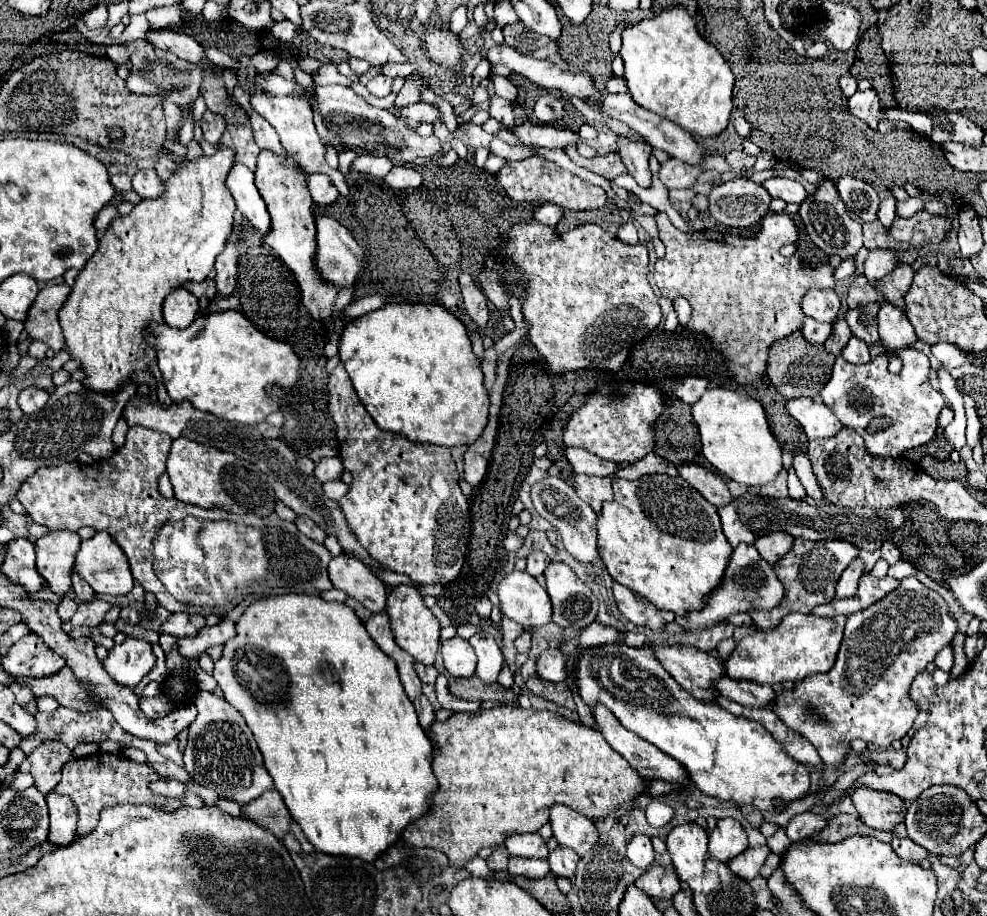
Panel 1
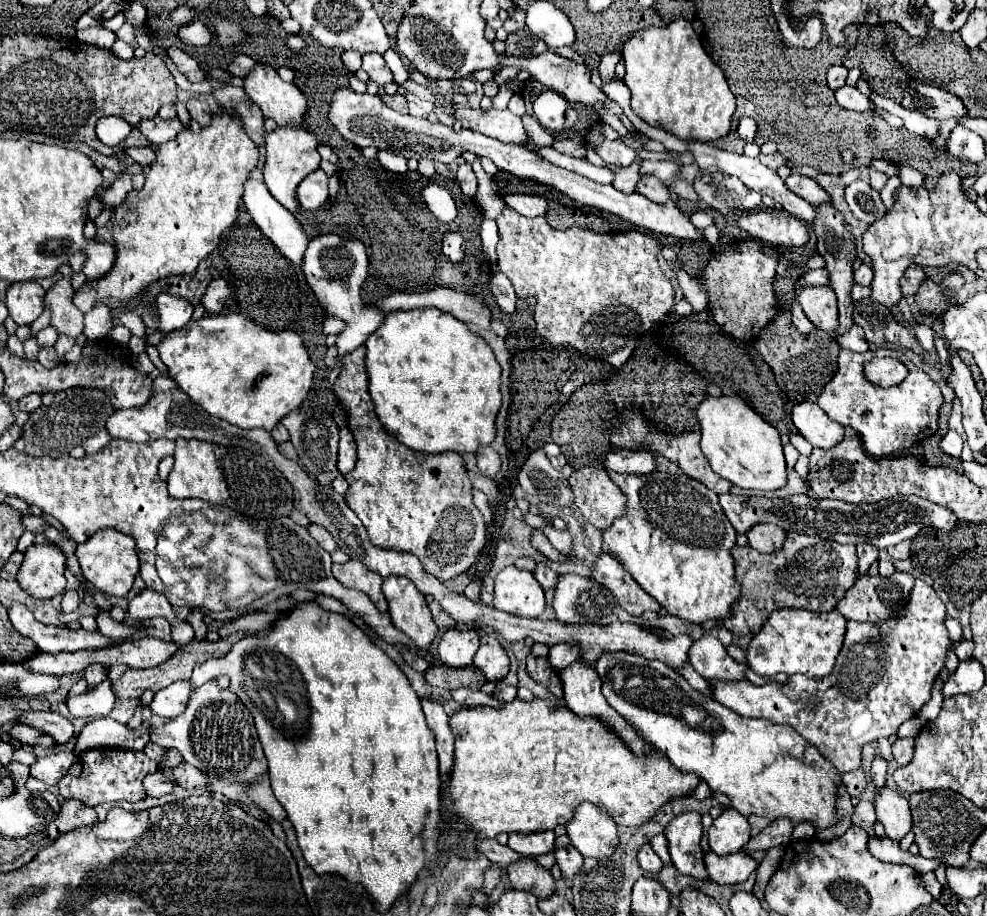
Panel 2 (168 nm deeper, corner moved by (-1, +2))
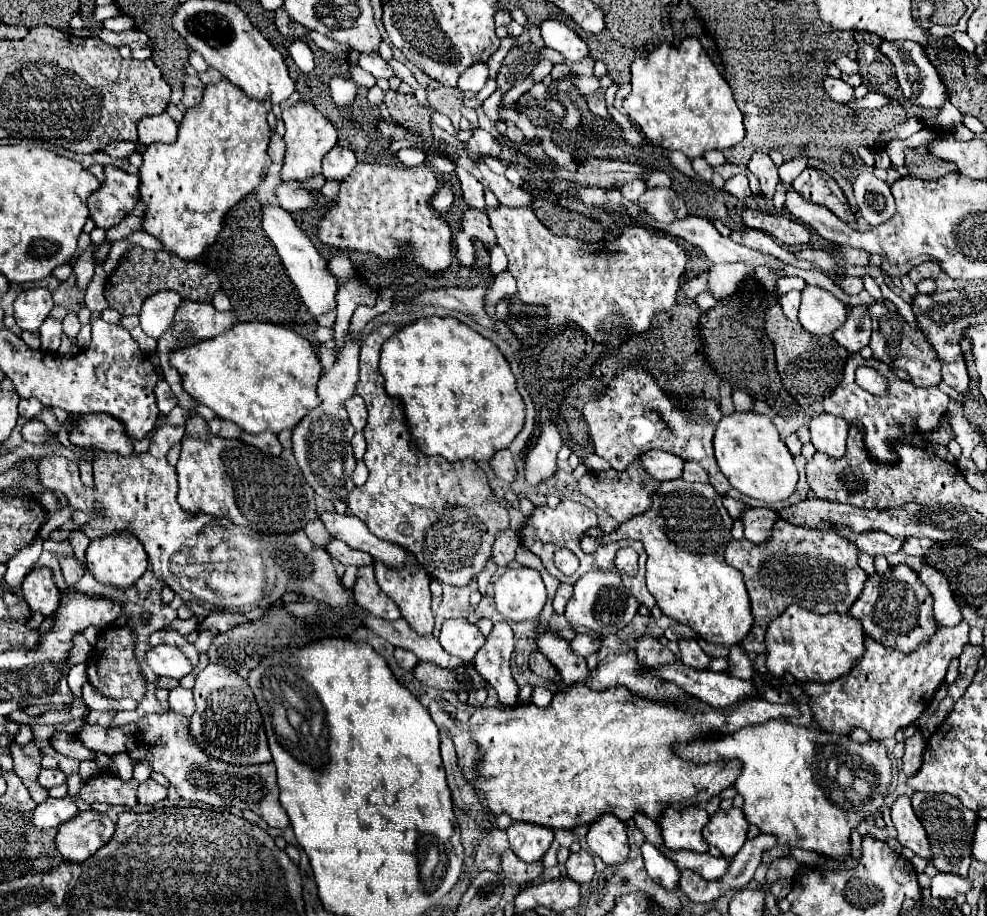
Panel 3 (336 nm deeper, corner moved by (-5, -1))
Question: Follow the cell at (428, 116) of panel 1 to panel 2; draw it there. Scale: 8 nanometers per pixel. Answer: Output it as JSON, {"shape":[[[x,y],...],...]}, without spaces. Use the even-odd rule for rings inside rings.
{"shape":[[[456,110],[454,116],[462,122],[464,128],[478,130],[490,138],[498,138],[502,142],[526,142],[526,130],[522,126],[522,120],[514,116],[510,110]]]}

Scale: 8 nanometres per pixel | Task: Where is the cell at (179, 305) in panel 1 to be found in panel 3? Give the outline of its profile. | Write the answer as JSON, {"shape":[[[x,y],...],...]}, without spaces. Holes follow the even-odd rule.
{"shape":[[[160,291],[144,301],[140,311],[140,327],[148,337],[162,337],[166,331],[174,327],[174,317],[178,307],[182,305],[182,297],[176,291]]]}

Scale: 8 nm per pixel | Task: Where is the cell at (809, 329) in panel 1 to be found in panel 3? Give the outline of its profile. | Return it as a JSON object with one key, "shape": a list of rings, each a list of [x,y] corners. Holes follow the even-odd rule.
{"shape":[[[788,291],[786,295],[780,295],[780,305],[784,309],[784,315],[790,321],[798,321],[798,309],[800,309],[800,291]]]}

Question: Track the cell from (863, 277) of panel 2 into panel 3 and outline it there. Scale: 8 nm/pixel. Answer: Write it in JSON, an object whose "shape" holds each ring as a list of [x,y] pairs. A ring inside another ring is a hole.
{"shape":[[[844,277],[840,285],[842,285],[842,291],[848,295],[858,295],[864,289],[862,277]]]}

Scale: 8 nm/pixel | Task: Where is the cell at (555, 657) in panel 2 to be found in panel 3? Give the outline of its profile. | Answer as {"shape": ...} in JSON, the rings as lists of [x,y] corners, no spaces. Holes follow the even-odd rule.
{"shape":[[[578,633],[572,641],[570,641],[570,647],[572,651],[578,655],[578,657],[588,657],[592,653],[596,653],[600,649],[600,641],[586,635],[586,633]]]}

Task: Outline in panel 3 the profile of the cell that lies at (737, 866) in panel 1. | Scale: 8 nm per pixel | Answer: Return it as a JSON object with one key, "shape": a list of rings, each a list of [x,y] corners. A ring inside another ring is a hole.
{"shape":[[[666,849],[666,855],[678,865],[678,869],[692,869],[710,881],[722,879],[730,867],[730,859],[712,857],[710,853],[672,853]]]}

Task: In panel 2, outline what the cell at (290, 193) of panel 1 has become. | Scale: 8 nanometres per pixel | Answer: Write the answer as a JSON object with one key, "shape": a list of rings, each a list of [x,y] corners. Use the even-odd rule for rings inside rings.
{"shape":[[[302,126],[292,128],[276,128],[266,134],[266,166],[264,166],[264,182],[270,190],[270,194],[286,206],[290,212],[298,210],[296,202],[296,186],[300,180],[304,180],[310,172],[314,172],[320,166],[320,154],[318,154],[318,140],[312,132],[308,132]]]}

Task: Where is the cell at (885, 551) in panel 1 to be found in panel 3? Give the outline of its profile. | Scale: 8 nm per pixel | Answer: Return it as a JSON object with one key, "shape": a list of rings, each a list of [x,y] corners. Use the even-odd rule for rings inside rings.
{"shape":[[[906,539],[904,541],[904,545],[902,545],[902,551],[906,553],[906,555],[920,555],[920,557],[924,557],[926,555],[926,551],[932,547],[934,543],[930,541],[930,539]]]}

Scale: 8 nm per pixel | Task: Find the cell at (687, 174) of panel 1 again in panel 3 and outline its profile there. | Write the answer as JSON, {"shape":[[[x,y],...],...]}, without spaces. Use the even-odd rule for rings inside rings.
{"shape":[[[634,179],[634,181],[626,183],[620,191],[622,191],[622,197],[624,197],[624,199],[636,201],[636,199],[640,199],[640,195],[646,191],[646,183],[644,183],[642,179]]]}

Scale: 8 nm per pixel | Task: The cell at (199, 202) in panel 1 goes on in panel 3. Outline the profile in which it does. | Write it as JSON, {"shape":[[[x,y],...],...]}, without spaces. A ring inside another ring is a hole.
{"shape":[[[220,81],[218,85],[206,85],[204,97],[200,105],[188,109],[184,121],[178,129],[178,139],[174,145],[152,143],[144,149],[144,163],[140,167],[140,197],[146,205],[142,231],[156,237],[162,243],[162,249],[180,255],[180,259],[194,261],[198,259],[220,235],[222,223],[230,207],[242,201],[248,193],[252,193],[264,175],[264,169],[270,167],[270,157],[266,153],[270,141],[268,115],[270,101],[256,101],[244,95],[242,89],[232,85],[230,81]]]}

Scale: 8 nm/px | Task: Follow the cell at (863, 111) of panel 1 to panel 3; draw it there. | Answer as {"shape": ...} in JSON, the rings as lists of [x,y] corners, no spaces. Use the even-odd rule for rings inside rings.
{"shape":[[[826,77],[826,81],[824,81],[826,85],[826,91],[830,93],[830,97],[836,101],[836,103],[840,103],[840,105],[848,105],[850,101],[854,101],[856,97],[854,97],[854,89],[848,85],[848,83],[844,83],[842,79],[834,79],[834,77]]]}

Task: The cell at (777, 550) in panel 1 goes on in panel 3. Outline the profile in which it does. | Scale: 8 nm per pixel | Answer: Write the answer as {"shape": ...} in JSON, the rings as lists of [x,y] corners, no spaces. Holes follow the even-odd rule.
{"shape":[[[748,509],[748,513],[744,513],[742,523],[744,523],[744,535],[748,541],[762,545],[772,537],[772,527],[778,521],[776,511],[772,509]]]}

